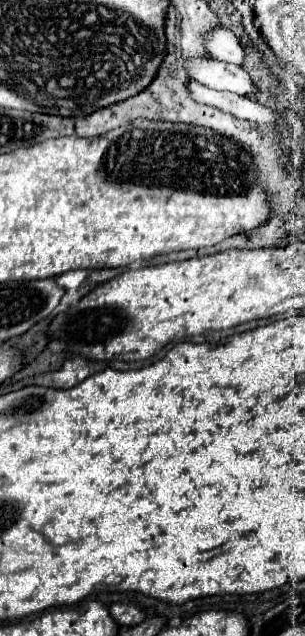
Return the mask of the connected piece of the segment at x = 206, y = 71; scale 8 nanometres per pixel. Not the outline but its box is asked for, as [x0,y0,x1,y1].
[187,59,259,95]

